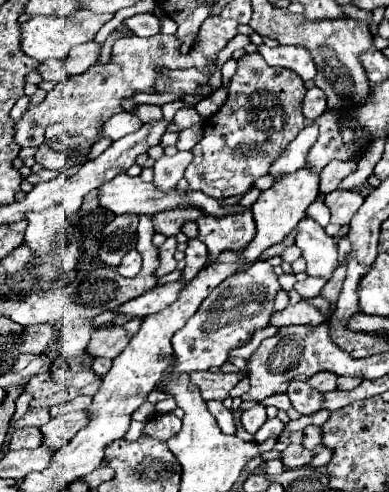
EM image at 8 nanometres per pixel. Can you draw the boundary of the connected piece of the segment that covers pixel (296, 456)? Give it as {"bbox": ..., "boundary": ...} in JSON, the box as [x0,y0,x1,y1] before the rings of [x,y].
{"bbox":[282,444,314,470],"boundary":[[[288,444],[288,448],[282,452],[282,462],[290,470],[310,464],[312,458],[314,458],[314,452],[306,450],[302,444]]]}

